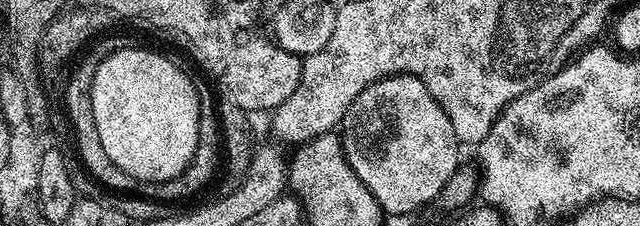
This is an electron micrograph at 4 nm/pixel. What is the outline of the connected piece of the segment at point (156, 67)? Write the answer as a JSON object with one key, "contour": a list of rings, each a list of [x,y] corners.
{"contour":[[[126,47],[123,51],[118,51],[118,49],[111,50],[107,58],[96,69],[96,77],[92,85],[92,110],[96,117],[96,126],[97,132],[100,133],[100,141],[104,144],[108,157],[112,157],[112,161],[116,165],[120,165],[120,168],[124,169],[124,173],[130,173],[132,177],[137,179],[139,184],[163,183],[180,173],[184,173],[184,169],[190,164],[192,157],[196,153],[196,145],[198,144],[198,118],[200,117],[196,83],[190,80],[172,60],[165,59],[164,56],[157,55],[154,51],[145,51],[142,47]]]}

